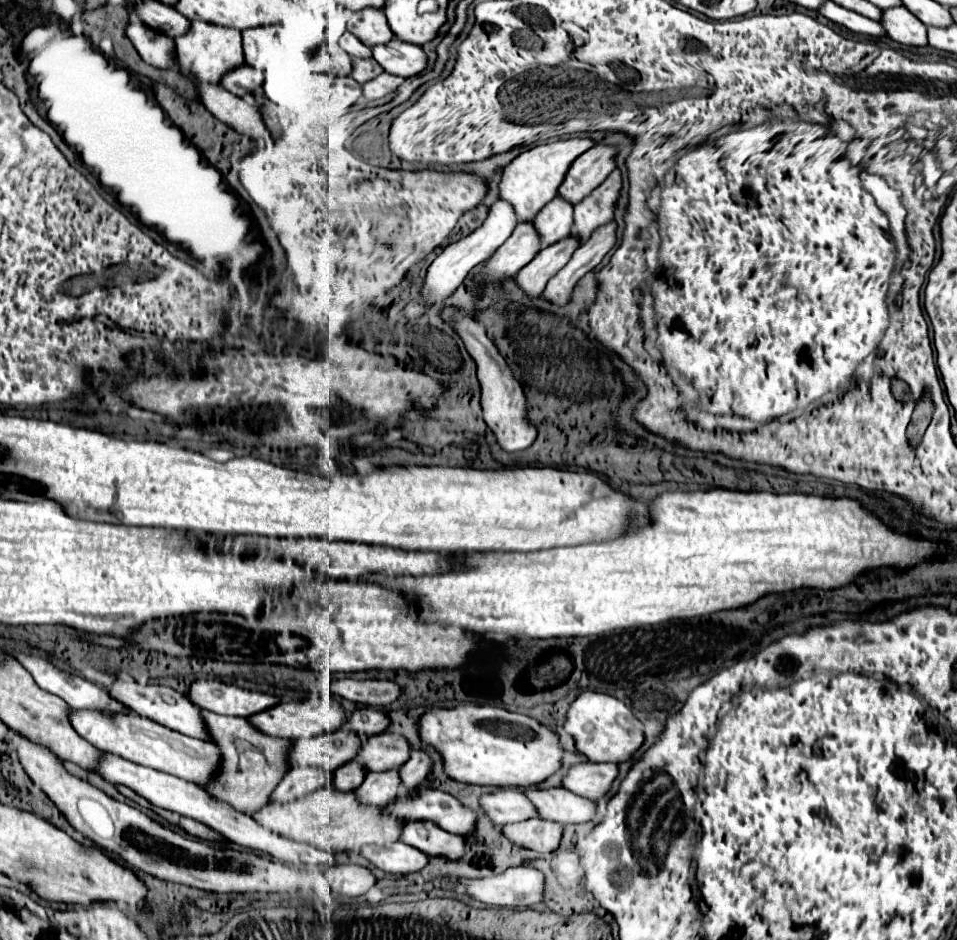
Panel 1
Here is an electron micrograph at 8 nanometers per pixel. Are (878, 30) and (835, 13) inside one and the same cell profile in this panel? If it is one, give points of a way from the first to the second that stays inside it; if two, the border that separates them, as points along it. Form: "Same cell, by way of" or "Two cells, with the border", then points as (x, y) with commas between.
Same cell, by way of (856, 23)

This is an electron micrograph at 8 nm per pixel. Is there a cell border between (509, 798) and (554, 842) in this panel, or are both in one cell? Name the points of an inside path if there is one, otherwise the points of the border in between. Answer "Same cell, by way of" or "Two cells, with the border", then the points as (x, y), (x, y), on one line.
Two cells, with the border (502, 828), (504, 825), (521, 823), (527, 821), (528, 819), (539, 818)

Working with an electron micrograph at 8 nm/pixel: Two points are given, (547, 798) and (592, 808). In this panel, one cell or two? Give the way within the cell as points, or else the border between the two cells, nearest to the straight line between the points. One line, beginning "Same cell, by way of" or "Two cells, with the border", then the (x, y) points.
Same cell, by way of (562, 805)

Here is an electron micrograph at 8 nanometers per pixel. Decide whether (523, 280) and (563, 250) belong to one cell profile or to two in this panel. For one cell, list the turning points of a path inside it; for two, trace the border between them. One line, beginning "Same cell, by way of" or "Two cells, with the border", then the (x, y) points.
Same cell, by way of (558, 247)

